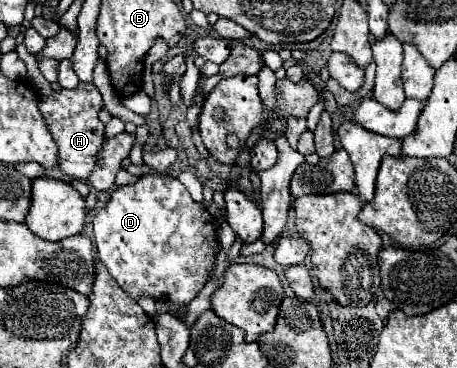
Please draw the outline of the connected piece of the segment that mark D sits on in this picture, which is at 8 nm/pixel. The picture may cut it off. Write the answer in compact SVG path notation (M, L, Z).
M142 175L132 185L122 185L112 191L110 201L94 217L94 239L98 247L98 259L108 267L116 283L134 299L154 297L168 299L172 303L174 315L182 317L188 303L204 289L206 281L212 277L216 255L220 243L216 237L216 221L204 209L202 203L196 203L186 187L170 175Z

